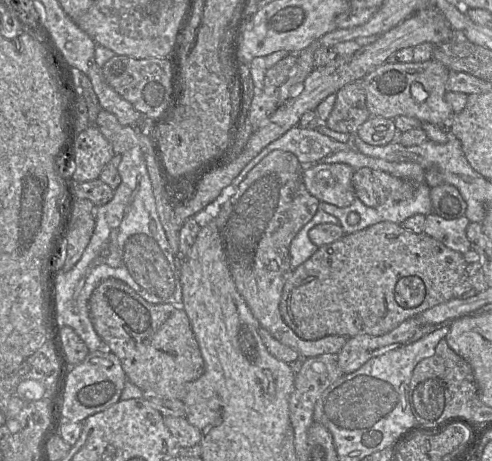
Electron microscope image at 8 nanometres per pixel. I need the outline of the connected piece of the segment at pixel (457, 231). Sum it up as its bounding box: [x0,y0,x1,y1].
[424,213,472,254]

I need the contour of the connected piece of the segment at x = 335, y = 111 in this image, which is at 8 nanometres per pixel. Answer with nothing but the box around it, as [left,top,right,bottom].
[325,79,371,135]

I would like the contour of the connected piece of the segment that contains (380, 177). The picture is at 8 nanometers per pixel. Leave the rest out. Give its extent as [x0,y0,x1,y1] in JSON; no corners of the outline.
[352,167,415,207]

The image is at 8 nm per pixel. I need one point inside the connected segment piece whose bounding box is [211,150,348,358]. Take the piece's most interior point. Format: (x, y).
(257, 222)

